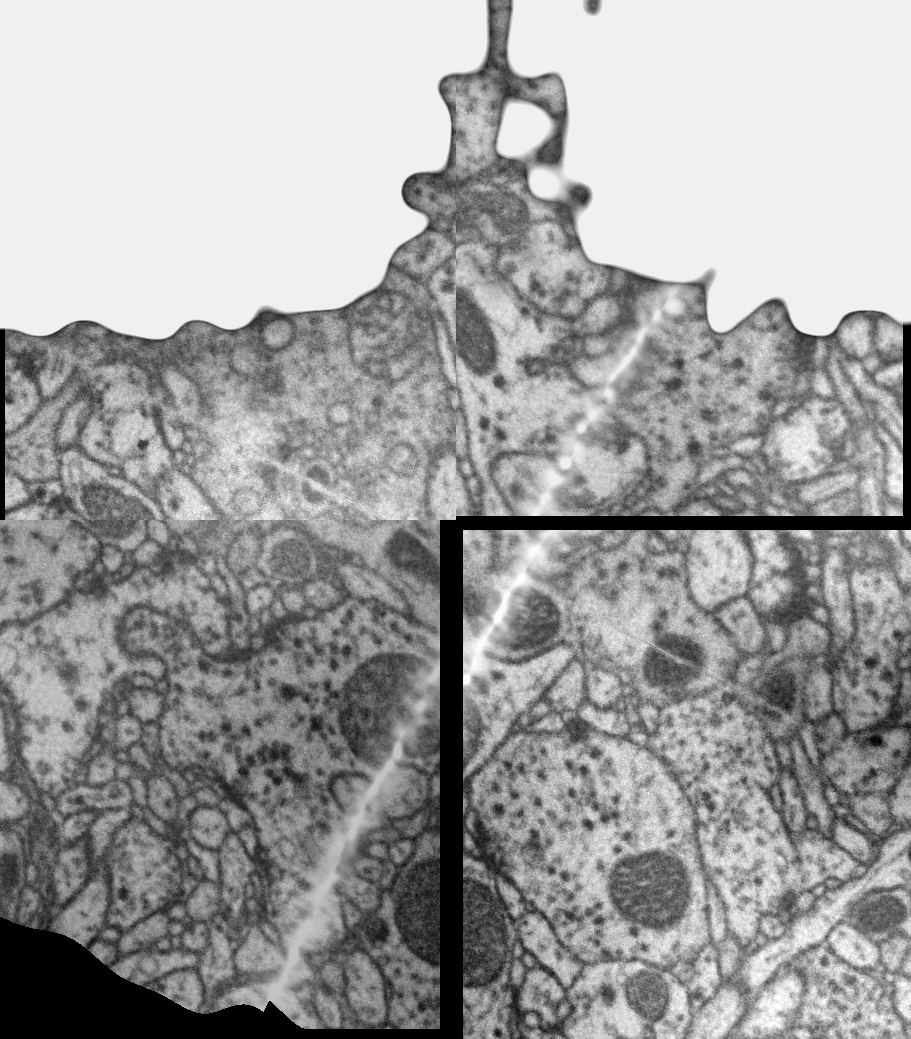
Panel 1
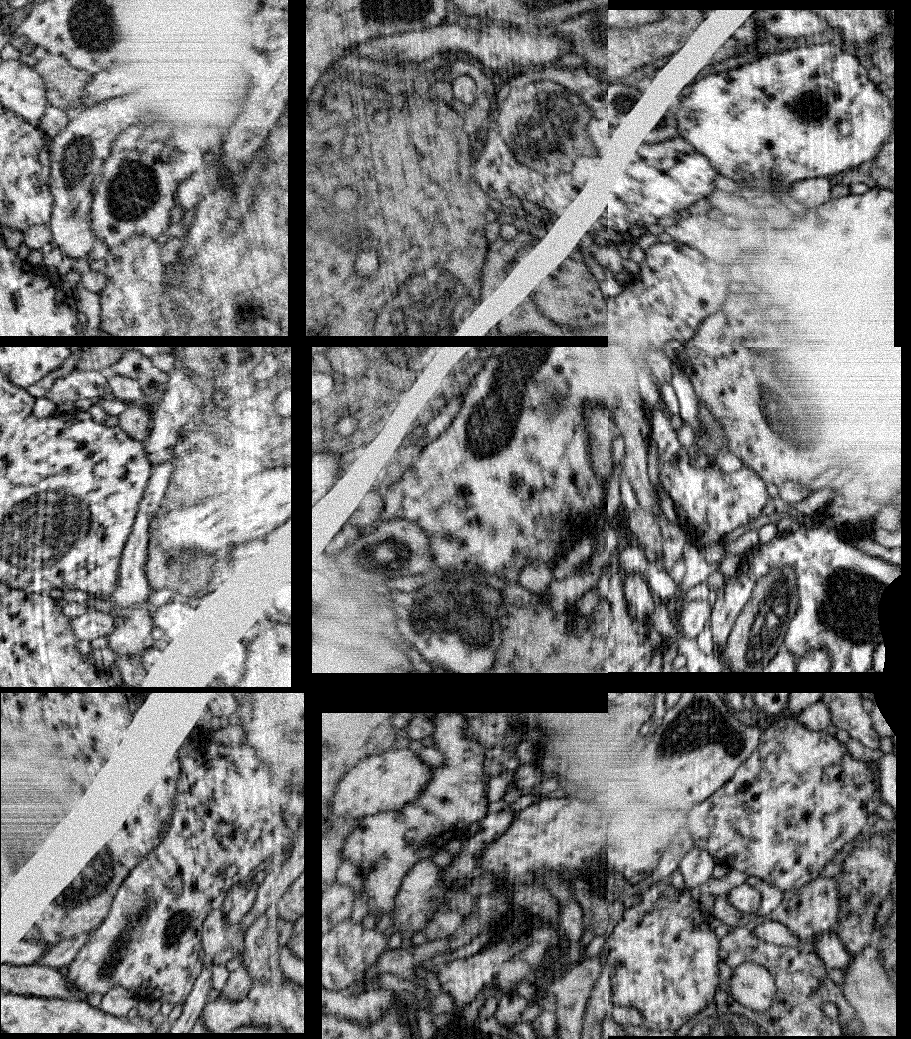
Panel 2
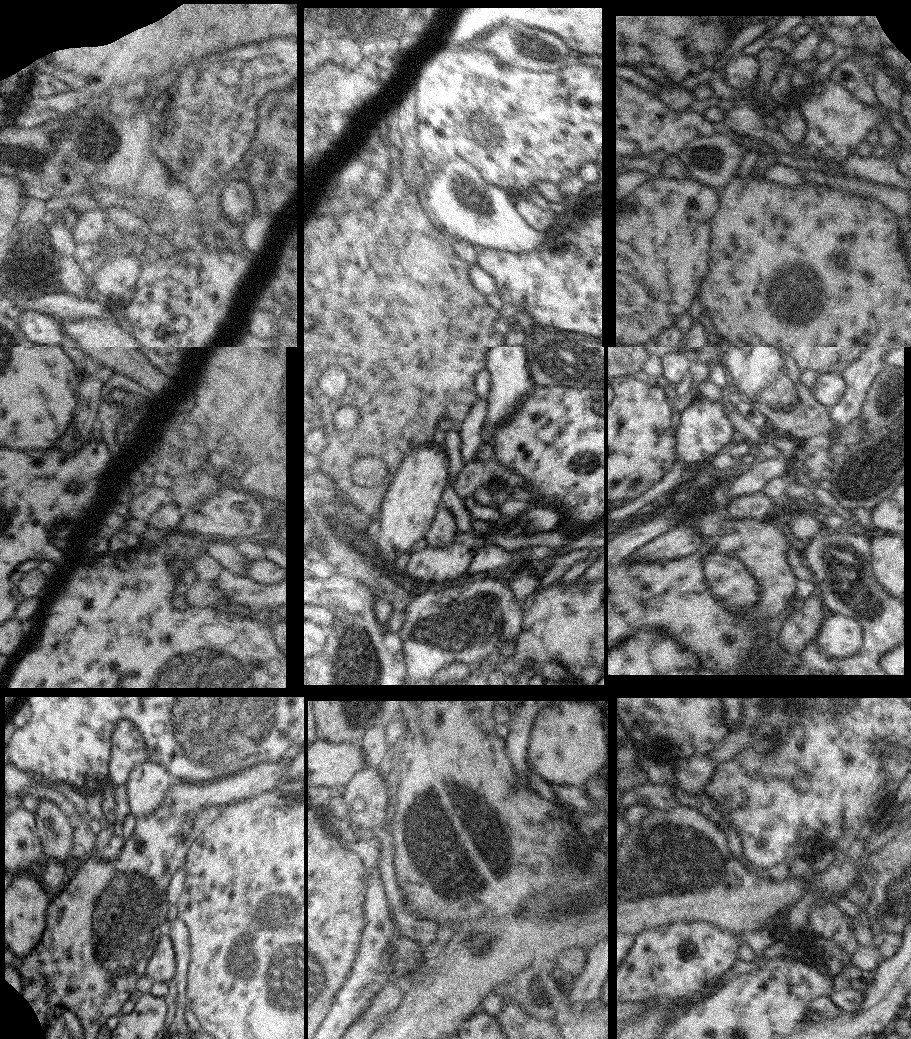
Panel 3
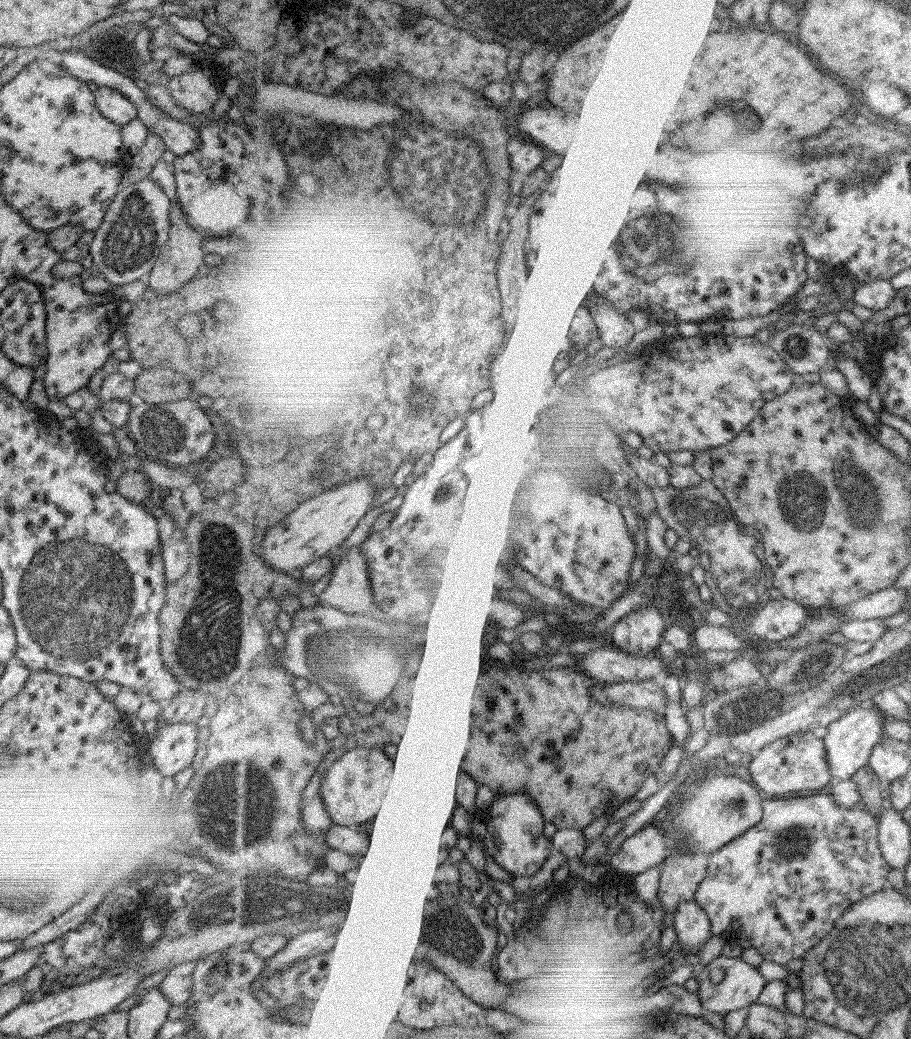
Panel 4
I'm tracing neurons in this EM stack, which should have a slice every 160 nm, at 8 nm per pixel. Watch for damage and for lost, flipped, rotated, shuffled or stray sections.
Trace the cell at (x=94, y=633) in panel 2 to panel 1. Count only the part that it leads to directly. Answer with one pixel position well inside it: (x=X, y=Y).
(x=569, y=688)

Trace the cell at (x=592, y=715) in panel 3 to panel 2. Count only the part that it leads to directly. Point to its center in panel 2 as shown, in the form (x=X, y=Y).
(x=389, y=782)

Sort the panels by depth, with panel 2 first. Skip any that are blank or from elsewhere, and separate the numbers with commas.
2, 1, 4, 3

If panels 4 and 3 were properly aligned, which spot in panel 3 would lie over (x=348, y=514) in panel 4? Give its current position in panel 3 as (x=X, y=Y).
(x=417, y=504)

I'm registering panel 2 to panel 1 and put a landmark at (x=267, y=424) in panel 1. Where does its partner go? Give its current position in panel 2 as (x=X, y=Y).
(x=258, y=286)

